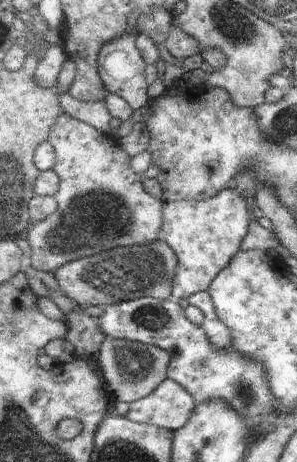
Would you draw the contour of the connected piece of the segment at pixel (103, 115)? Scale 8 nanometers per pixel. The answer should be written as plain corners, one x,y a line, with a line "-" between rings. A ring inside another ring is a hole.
68,93
59,94
59,103
65,113
74,118
90,124
103,133
110,133
110,114
105,100
101,101
81,101
71,97

